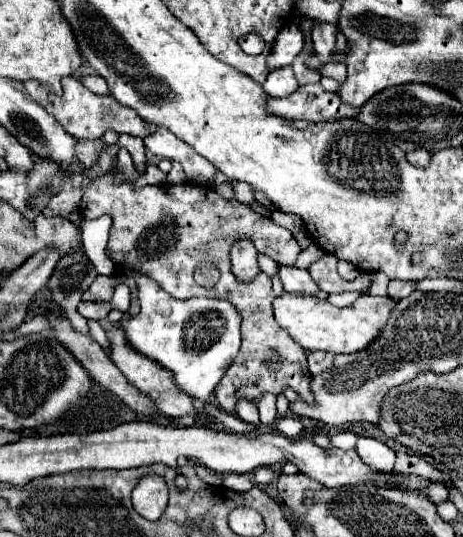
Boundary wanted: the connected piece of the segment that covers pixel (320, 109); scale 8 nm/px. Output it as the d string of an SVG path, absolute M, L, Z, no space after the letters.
M309 83L285 99L271 99L269 109L275 115L293 121L303 119L303 121L319 123L329 119L357 117L357 109L361 107L345 105L335 93L327 93L319 83Z

